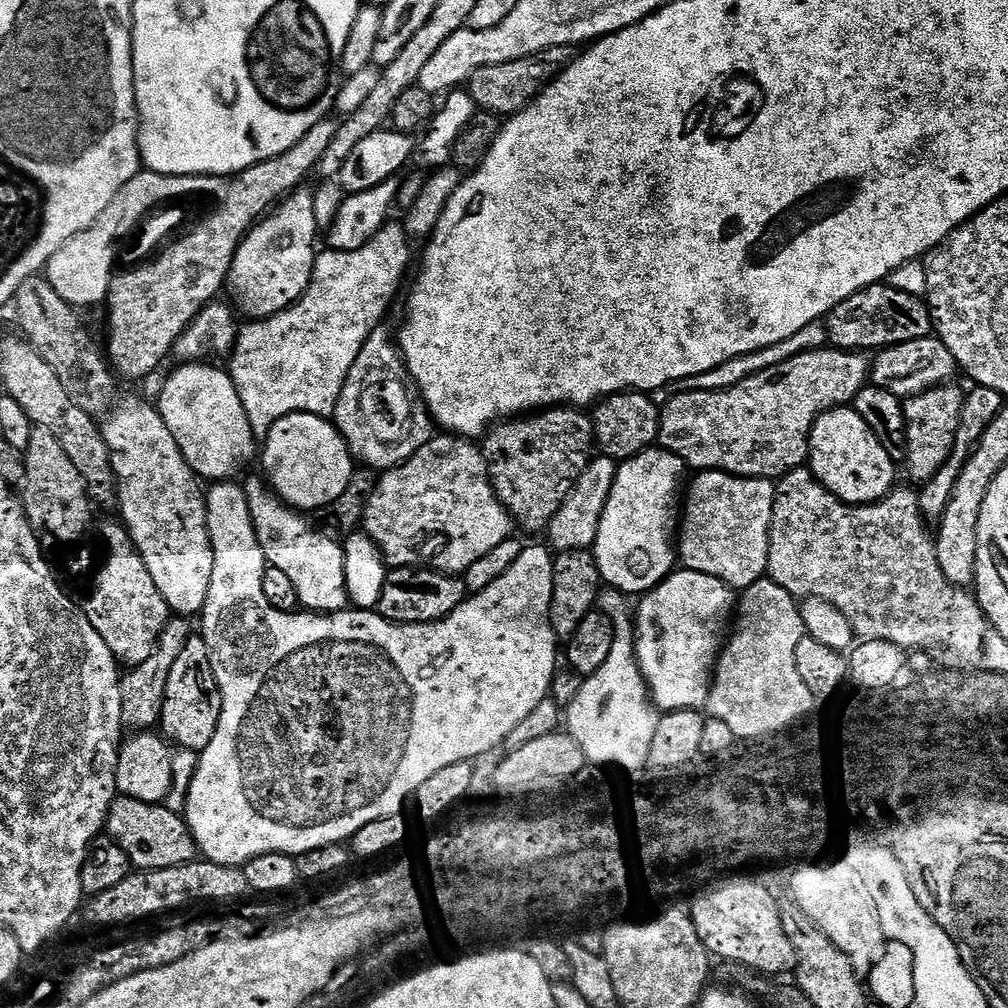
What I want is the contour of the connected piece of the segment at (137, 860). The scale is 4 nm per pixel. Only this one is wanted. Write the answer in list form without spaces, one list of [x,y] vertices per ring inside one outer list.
[[[117,795],[108,811],[106,835],[126,850],[126,858],[130,858],[133,869],[142,872],[191,864],[198,856],[196,840],[183,815],[172,813],[164,804],[138,802],[138,798]]]

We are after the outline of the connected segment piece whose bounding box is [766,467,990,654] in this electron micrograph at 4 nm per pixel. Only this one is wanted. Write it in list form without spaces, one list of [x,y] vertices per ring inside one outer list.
[[[807,467],[795,468],[794,471],[779,477],[776,484],[776,497],[774,498],[774,514],[770,522],[767,579],[774,581],[794,597],[825,600],[827,604],[833,604],[850,622],[853,633],[860,640],[890,642],[894,646],[905,650],[913,650],[912,648],[949,648],[952,652],[983,653],[985,637],[990,626],[988,621],[984,619],[984,611],[980,608],[975,595],[968,588],[954,586],[946,578],[946,574],[942,574],[942,566],[938,566],[936,541],[923,514],[920,512],[920,497],[911,487],[908,487],[909,489],[900,487],[893,487],[888,495],[881,500],[875,500],[873,504],[848,504],[845,500],[837,498],[833,492],[828,491]]]

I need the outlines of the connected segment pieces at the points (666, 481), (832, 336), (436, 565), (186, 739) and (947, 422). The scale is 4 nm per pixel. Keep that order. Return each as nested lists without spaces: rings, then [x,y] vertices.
[[[659,446],[648,447],[617,467],[614,486],[610,490],[606,510],[602,510],[602,522],[598,526],[598,538],[594,545],[601,581],[609,589],[625,594],[647,594],[672,575],[678,564],[678,525],[682,519],[684,472],[686,473],[686,465],[682,458]]]
[[[884,282],[872,284],[846,298],[846,302],[828,313],[826,327],[828,344],[841,350],[883,350],[902,342],[926,338],[934,332],[927,303],[919,296],[911,296]]]
[[[436,434],[406,462],[389,468],[377,479],[364,507],[362,531],[380,548],[384,563],[394,568],[431,568],[433,572],[463,574],[478,558],[513,535],[514,521],[496,496],[488,477],[489,461],[471,439]]]
[[[194,634],[186,642],[186,646],[182,646],[182,651],[170,670],[170,678],[166,678],[159,731],[177,749],[201,753],[206,746],[210,746],[210,738],[214,738],[218,730],[218,718],[221,714],[222,694],[210,666],[206,642],[203,635]]]
[[[952,387],[931,388],[903,401],[908,451],[904,454],[902,468],[908,471],[913,485],[922,486],[930,482],[930,478],[934,478],[934,474],[938,474],[938,470],[946,466],[946,458],[950,458],[954,450],[954,438],[958,434],[958,422],[962,414],[965,393]]]

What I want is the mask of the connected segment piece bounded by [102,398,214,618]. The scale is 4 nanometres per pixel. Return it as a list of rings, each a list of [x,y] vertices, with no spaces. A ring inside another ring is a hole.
[[[121,399],[116,404],[114,411],[103,421],[102,431],[104,440],[108,444],[109,450],[112,451],[112,469],[116,475],[116,494],[118,497],[118,509],[124,517],[122,523],[127,528],[129,534],[132,535],[132,541],[136,549],[142,554],[142,562],[146,562],[146,570],[150,570],[150,578],[154,578],[154,586],[158,586],[158,594],[162,594],[162,598],[166,598],[169,609],[177,617],[192,618],[203,613],[206,606],[206,594],[210,594],[210,578],[214,578],[214,550],[210,542],[210,534],[208,533],[208,511],[204,505],[206,496],[200,487],[201,481],[198,479],[192,467],[186,462],[186,458],[182,454],[182,450],[178,446],[178,442],[174,442],[174,434],[170,434],[170,430],[166,427],[166,422],[162,422],[162,414],[159,407],[147,404],[144,400],[125,400]]]

